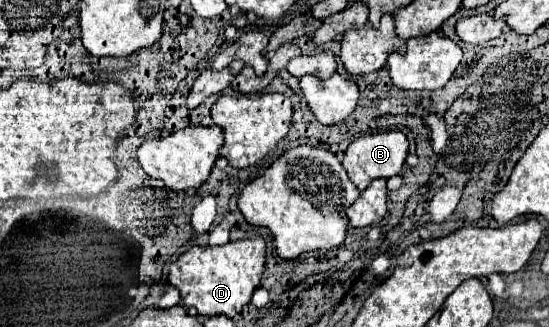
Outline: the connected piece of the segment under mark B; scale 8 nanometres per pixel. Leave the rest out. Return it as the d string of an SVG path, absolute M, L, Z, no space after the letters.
M387 130L387 132L379 132L379 134L361 136L361 138L353 140L349 144L349 148L345 150L343 168L347 170L351 182L359 190L365 190L375 178L391 178L391 176L399 174L405 164L405 158L407 158L407 150L409 150L407 136L399 130Z

